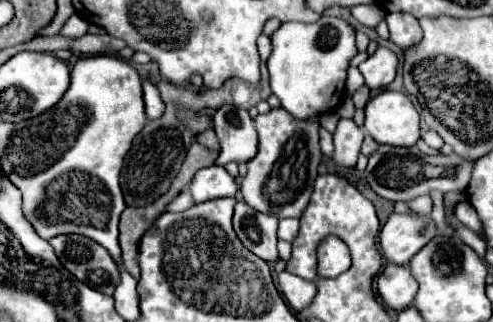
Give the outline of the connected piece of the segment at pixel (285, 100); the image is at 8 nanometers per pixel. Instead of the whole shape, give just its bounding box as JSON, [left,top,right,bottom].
[267,16,357,118]

